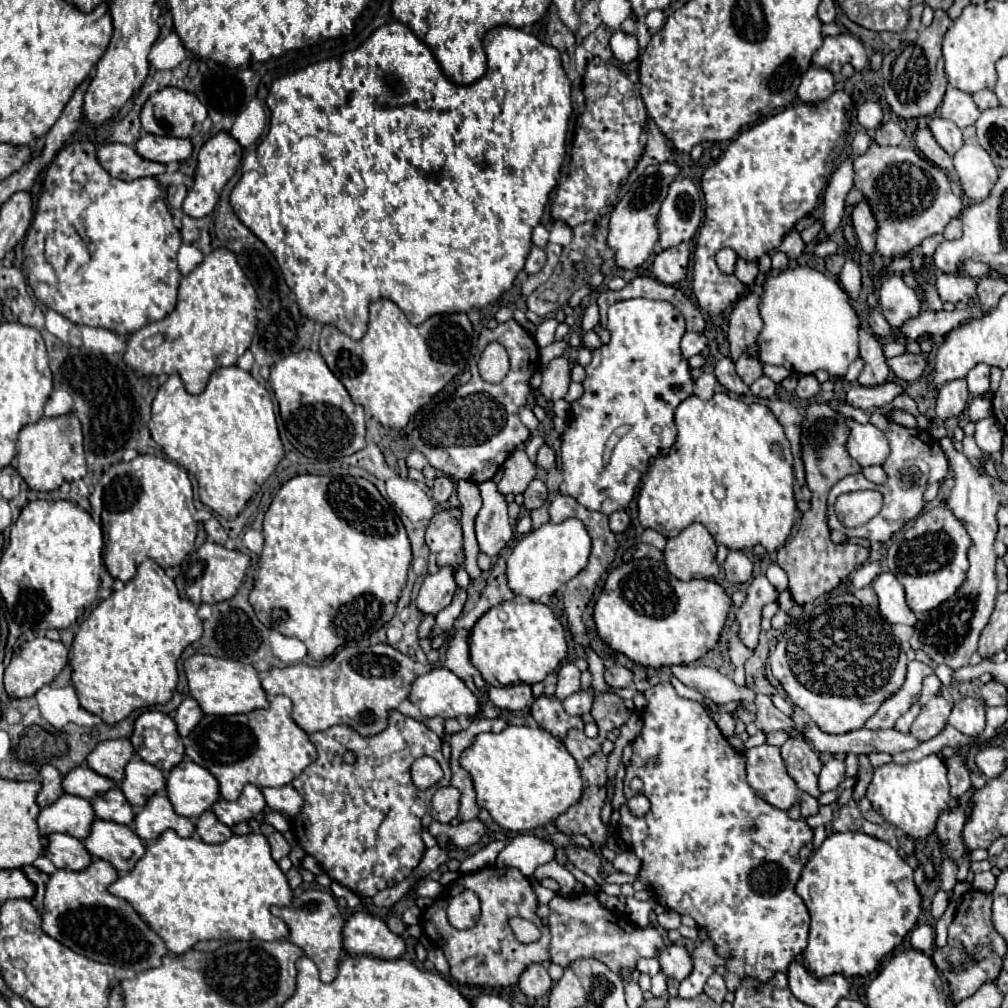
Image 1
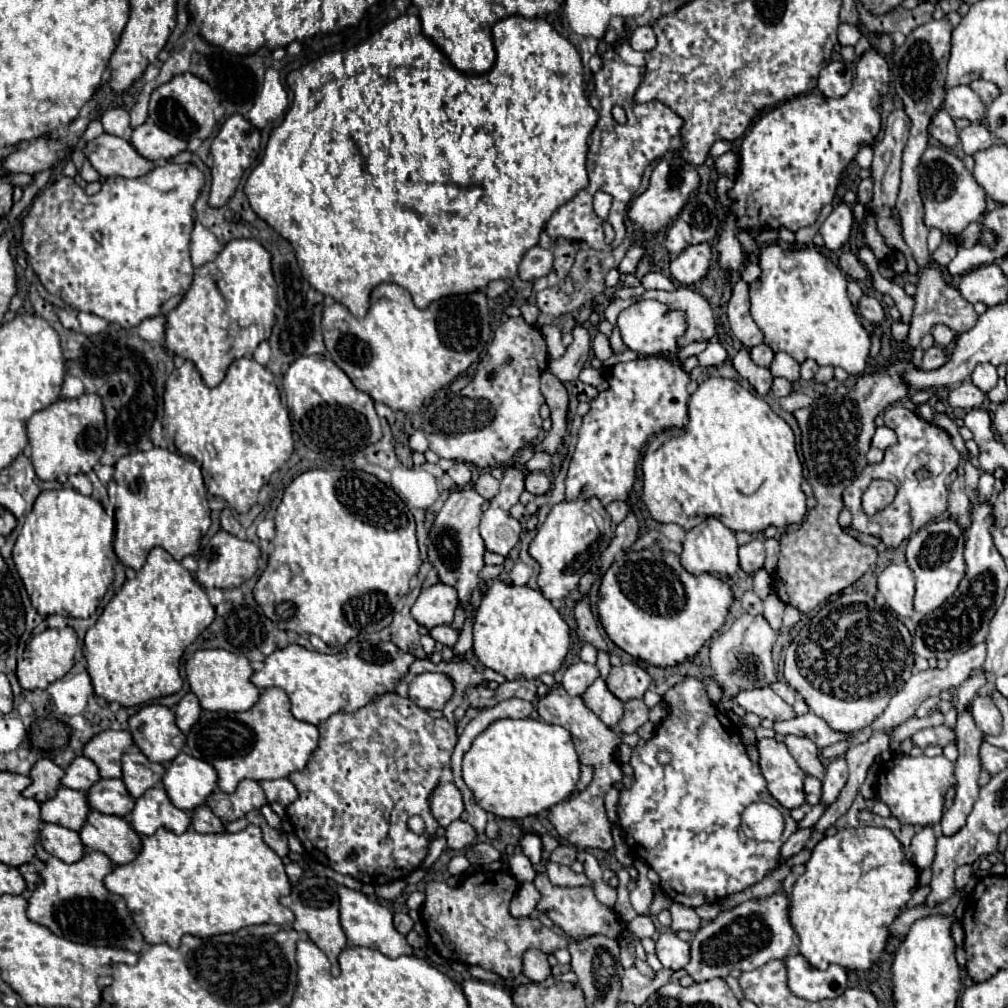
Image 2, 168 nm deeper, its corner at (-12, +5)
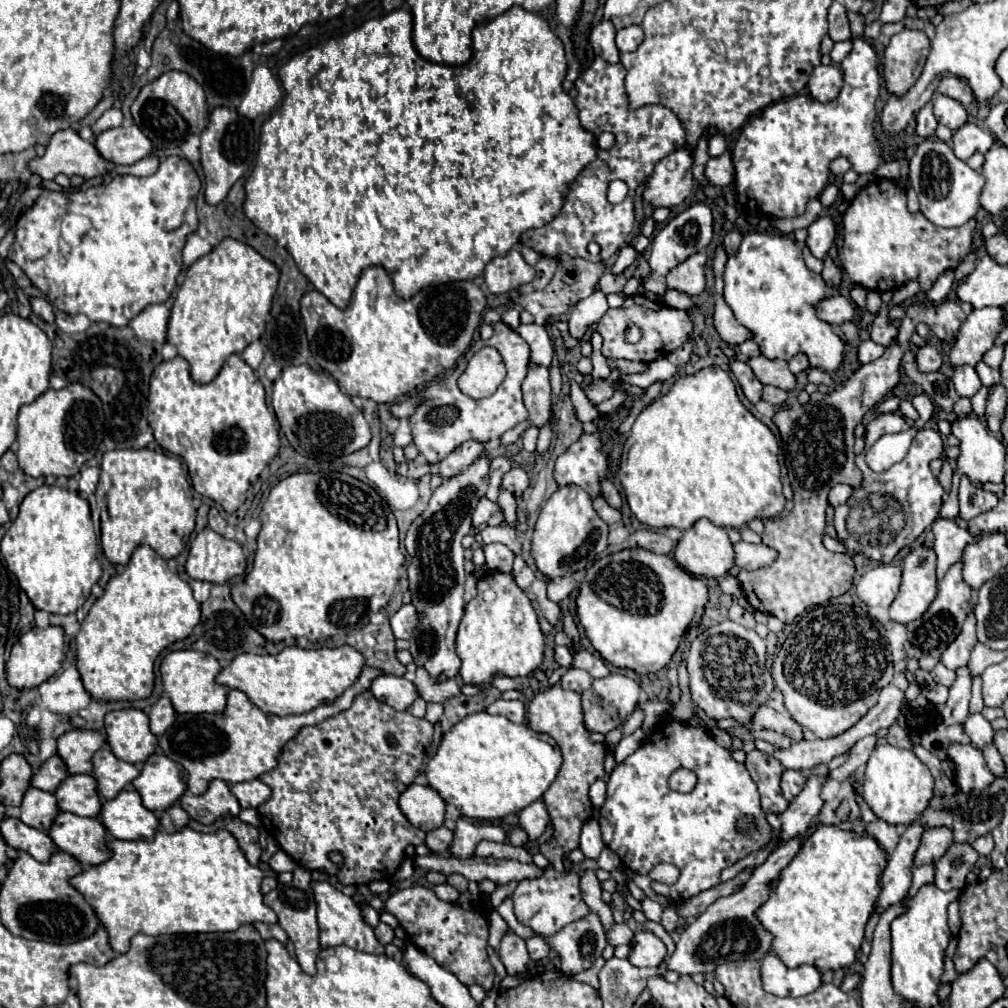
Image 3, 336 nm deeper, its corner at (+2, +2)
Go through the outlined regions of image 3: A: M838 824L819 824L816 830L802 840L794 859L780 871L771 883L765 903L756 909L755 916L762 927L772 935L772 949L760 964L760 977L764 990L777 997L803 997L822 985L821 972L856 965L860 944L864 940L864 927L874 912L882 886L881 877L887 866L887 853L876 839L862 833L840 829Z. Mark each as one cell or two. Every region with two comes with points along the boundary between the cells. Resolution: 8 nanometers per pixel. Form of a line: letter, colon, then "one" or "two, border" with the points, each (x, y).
A: two, border (771, 952), (788, 967), (795, 967), (798, 964), (811, 964), (821, 971)

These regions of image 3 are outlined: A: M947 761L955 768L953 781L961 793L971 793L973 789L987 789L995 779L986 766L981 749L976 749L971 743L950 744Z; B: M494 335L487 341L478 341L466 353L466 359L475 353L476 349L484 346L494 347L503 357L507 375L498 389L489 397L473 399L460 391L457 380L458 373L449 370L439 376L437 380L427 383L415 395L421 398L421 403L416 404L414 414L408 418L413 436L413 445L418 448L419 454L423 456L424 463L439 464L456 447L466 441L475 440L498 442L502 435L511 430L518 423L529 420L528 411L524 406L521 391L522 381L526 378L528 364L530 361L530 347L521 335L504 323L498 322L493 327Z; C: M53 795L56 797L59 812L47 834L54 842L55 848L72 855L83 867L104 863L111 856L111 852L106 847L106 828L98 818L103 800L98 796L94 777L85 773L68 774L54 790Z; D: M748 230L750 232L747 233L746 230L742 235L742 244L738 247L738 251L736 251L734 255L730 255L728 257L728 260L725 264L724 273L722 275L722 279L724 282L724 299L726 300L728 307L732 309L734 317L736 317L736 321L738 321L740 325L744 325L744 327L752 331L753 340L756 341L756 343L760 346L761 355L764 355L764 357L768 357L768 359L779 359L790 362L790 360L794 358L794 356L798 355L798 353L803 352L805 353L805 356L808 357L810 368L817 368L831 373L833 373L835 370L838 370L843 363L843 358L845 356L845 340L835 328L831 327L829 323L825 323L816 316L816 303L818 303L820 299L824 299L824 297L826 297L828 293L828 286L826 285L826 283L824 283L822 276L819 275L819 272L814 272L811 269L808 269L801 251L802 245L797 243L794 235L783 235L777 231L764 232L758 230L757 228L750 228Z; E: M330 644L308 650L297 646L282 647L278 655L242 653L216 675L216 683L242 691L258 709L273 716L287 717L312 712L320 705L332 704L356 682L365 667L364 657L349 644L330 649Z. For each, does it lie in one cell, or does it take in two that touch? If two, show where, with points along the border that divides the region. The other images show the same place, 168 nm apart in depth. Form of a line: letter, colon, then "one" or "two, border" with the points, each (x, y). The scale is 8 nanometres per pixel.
A: one
B: one
C: two, border (59, 812), (66, 811), (80, 816), (97, 817)
D: one
E: one

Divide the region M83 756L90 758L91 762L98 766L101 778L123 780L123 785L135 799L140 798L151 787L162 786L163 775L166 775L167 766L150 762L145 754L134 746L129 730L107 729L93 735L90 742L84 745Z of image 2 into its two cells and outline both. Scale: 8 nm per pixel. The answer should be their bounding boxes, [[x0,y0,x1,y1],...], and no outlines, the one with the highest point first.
[[83,729,133,779],[122,747,167,799]]

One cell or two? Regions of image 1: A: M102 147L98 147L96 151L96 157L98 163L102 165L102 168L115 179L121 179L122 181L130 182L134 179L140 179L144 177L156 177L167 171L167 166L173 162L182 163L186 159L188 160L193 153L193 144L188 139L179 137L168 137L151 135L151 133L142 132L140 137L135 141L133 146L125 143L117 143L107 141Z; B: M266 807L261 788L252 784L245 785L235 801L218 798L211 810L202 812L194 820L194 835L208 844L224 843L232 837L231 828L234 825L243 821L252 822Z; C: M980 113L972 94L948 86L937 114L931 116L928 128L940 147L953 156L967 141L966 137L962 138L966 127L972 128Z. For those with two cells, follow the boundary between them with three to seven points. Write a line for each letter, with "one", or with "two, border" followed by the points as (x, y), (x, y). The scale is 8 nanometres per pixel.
A: two, border (133, 146), (144, 158), (161, 162), (166, 166)
B: two, border (212, 810), (213, 814), (221, 822), (231, 827)
C: two, border (937, 114), (954, 122), (964, 131)

